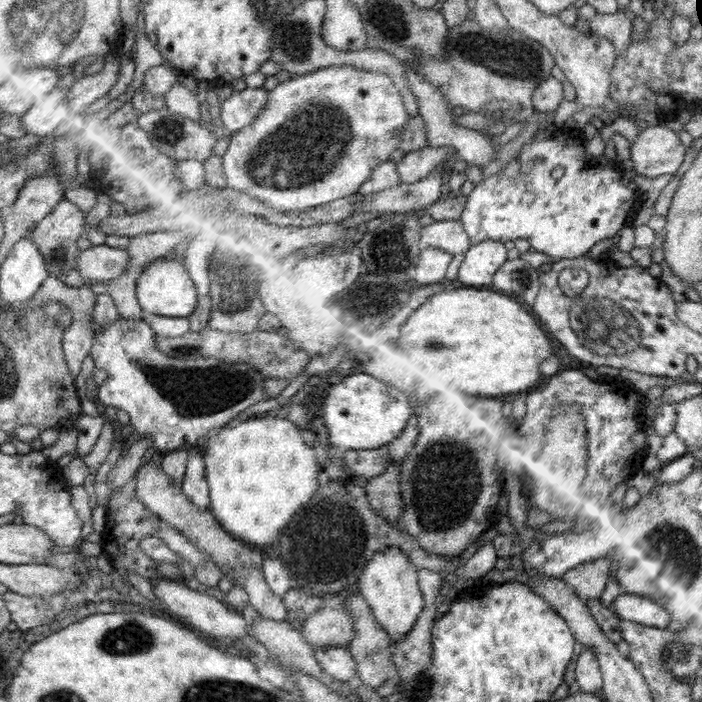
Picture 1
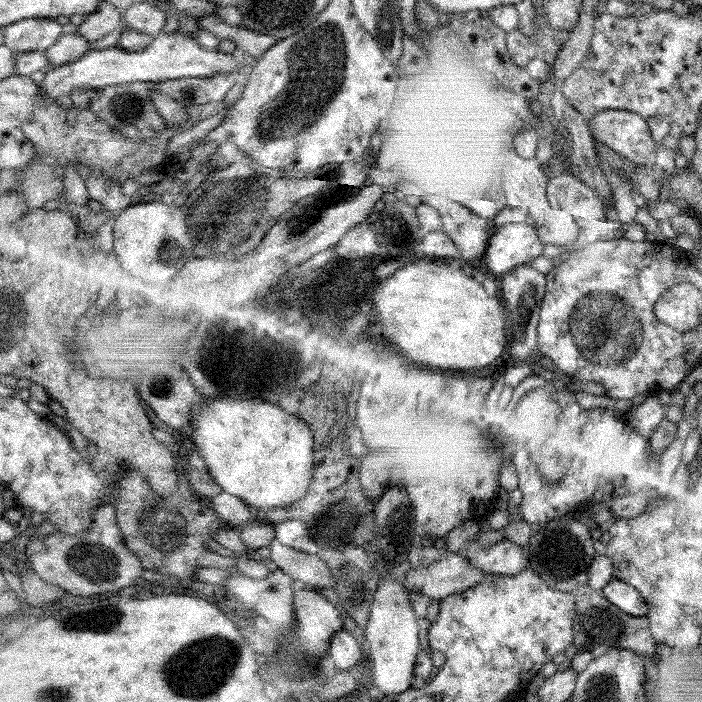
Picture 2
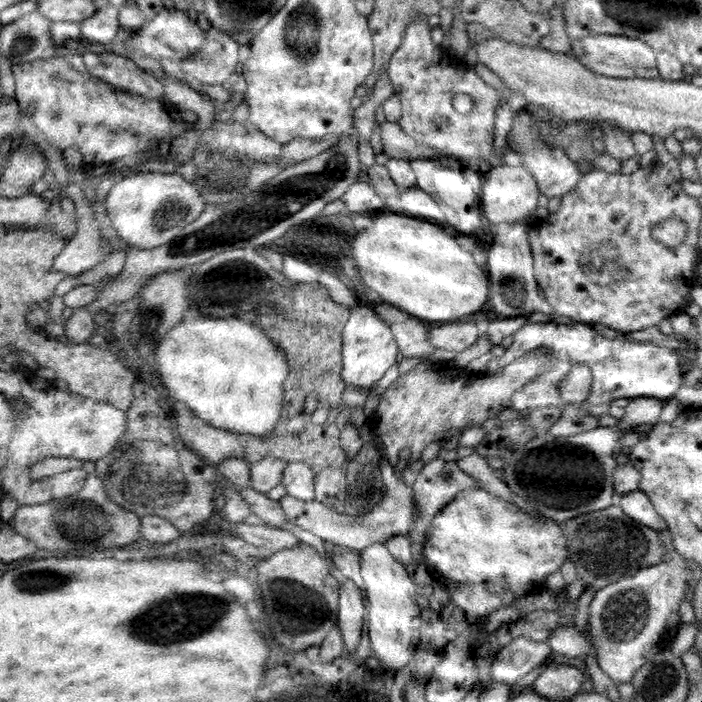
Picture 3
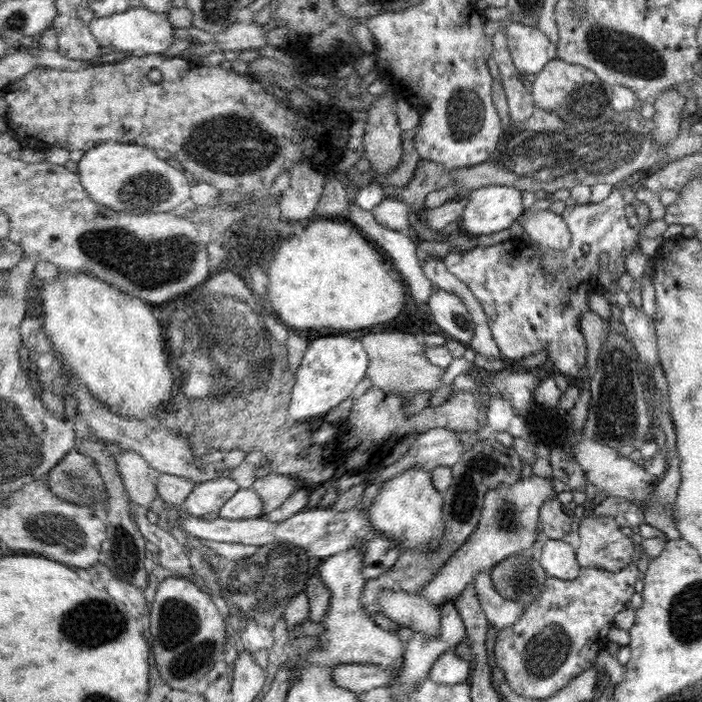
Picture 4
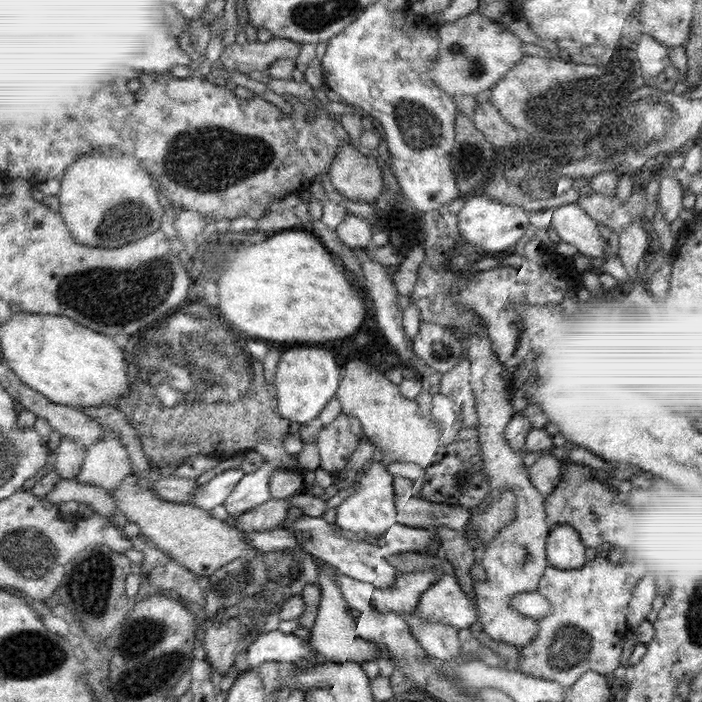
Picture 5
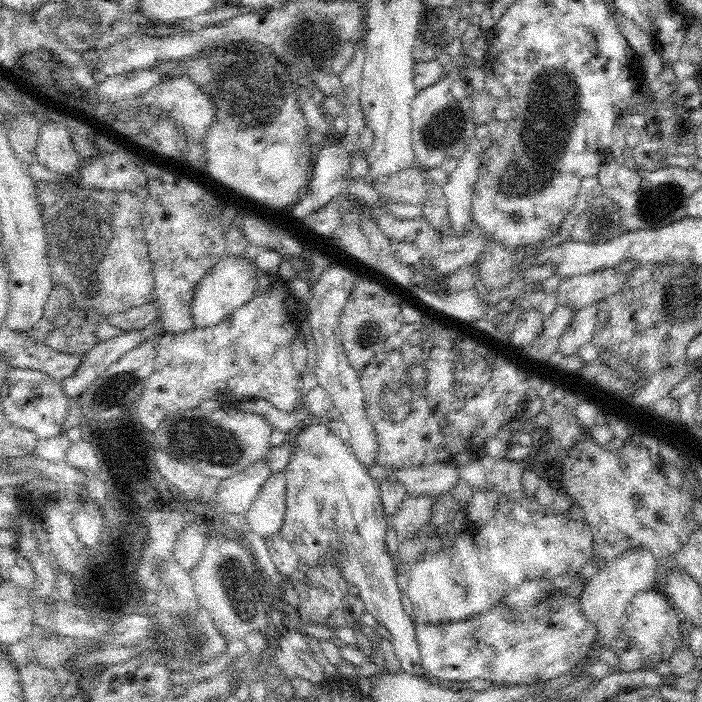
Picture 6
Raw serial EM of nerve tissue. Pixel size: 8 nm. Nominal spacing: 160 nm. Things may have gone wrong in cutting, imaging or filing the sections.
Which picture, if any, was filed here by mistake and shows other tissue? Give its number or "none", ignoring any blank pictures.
6

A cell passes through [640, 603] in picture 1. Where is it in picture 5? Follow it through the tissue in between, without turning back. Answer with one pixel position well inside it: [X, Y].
[564, 548]

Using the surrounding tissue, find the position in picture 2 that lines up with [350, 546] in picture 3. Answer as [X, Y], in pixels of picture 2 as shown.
[354, 609]

